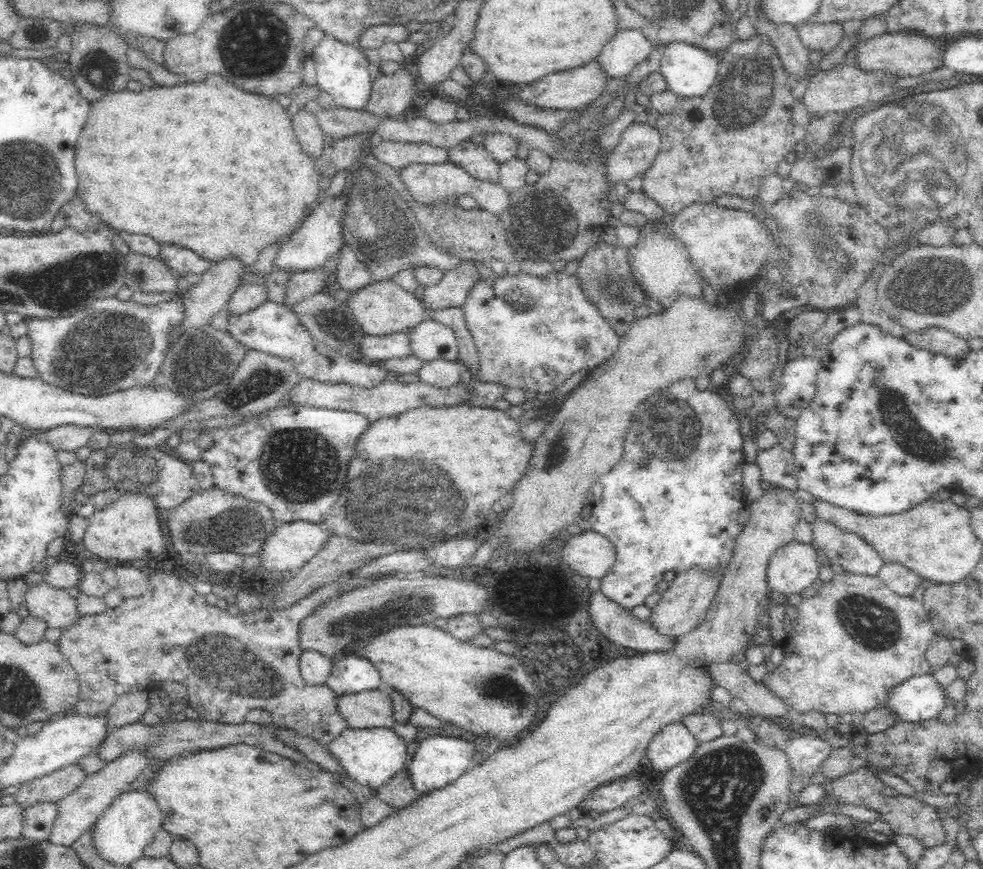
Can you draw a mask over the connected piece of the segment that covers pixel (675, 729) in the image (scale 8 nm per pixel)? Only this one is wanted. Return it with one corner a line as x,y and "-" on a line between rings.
681,720
672,722
664,729
660,729
647,744
646,762
665,773
673,766
687,761
699,743

